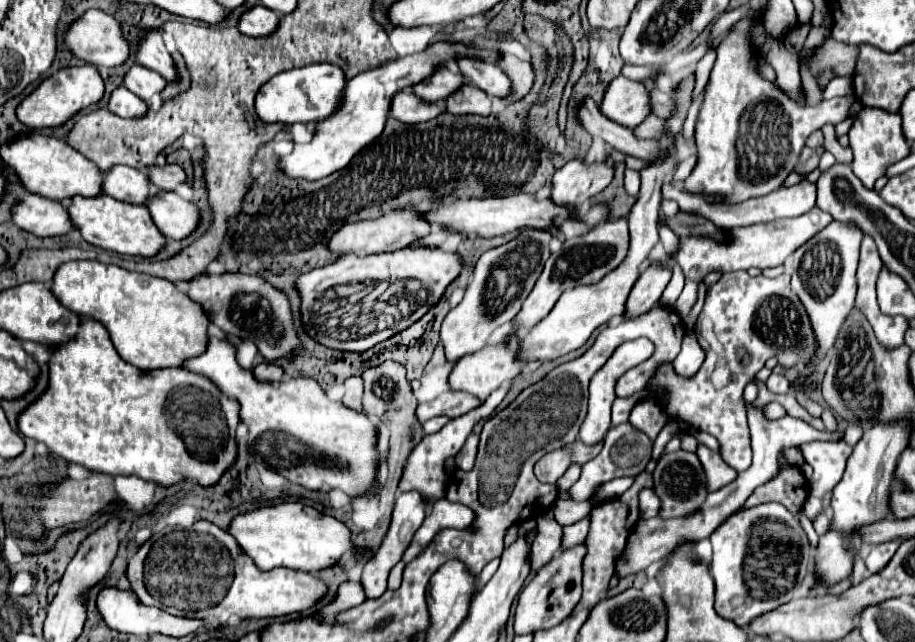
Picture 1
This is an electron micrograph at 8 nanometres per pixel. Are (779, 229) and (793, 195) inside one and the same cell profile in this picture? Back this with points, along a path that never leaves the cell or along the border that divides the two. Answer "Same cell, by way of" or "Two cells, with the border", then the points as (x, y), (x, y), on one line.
Two cells, with the border (720, 230), (753, 226), (754, 224), (773, 222), (782, 218), (795, 218), (813, 210), (816, 205)

